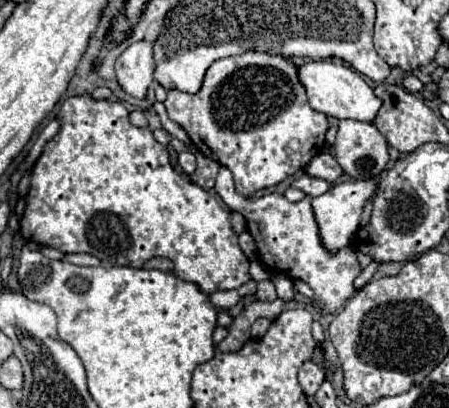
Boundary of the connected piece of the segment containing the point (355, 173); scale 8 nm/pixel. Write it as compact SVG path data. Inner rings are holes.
M355 119L339 121L333 151L341 169L353 181L379 177L389 163L387 141L379 129Z

